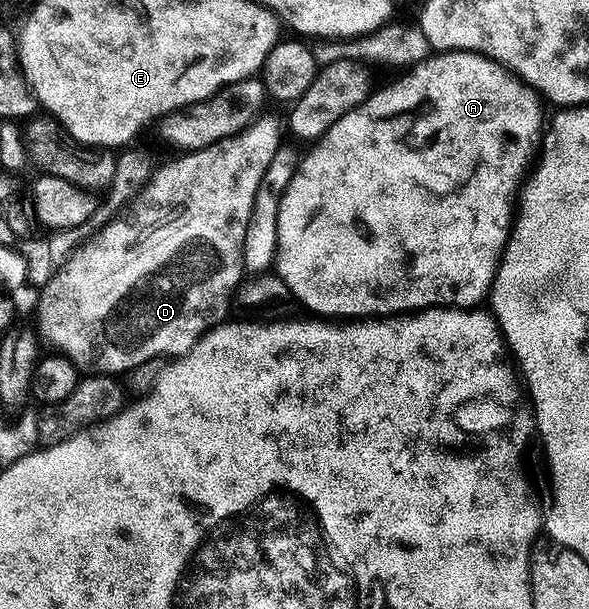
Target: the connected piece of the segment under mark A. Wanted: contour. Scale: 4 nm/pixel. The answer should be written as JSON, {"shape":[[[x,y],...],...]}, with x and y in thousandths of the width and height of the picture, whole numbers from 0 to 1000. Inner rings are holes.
{"shape":[[[767,80],[757,87],[747,84],[737,85],[733,90],[718,95],[699,108],[693,117],[683,118],[676,133],[667,133],[662,140],[635,144],[625,163],[616,169],[610,169],[610,176],[603,176],[596,182],[589,182],[589,189],[582,189],[569,202],[562,202],[562,209],[523,240],[525,253],[513,256],[504,271],[501,287],[494,292],[494,300],[479,317],[479,327],[474,333],[475,355],[475,404],[474,427],[467,435],[470,453],[480,458],[480,465],[487,465],[487,471],[501,483],[503,499],[520,501],[526,507],[526,516],[537,517],[545,524],[632,524],[635,521],[664,521],[684,514],[706,514],[711,507],[747,507],[761,504],[764,507],[801,507],[815,502],[818,496],[830,486],[830,473],[837,470],[837,460],[844,452],[844,442],[849,440],[852,427],[857,420],[857,407],[864,397],[869,373],[874,365],[874,338],[881,330],[881,319],[888,310],[888,299],[893,296],[895,286],[900,282],[902,273],[907,269],[908,259],[915,251],[915,240],[922,232],[922,215],[919,210],[925,205],[925,186],[919,181],[922,159],[919,153],[905,146],[896,135],[886,131],[878,122],[871,120],[861,108],[849,107],[846,100],[834,99],[832,94],[822,94],[812,87],[800,84],[779,84]]]}

